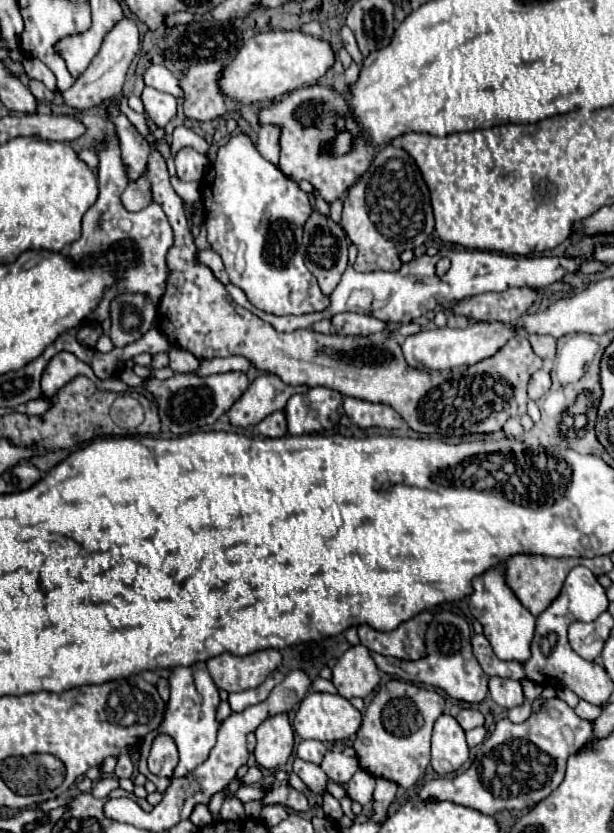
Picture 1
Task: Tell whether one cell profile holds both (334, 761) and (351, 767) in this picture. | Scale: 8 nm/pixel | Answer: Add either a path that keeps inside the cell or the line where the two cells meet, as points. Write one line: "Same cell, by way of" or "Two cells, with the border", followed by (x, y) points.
Same cell, by way of (343, 765)

